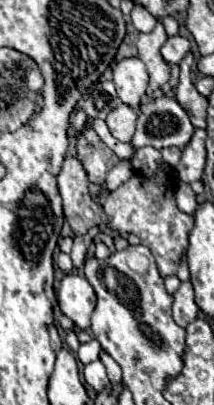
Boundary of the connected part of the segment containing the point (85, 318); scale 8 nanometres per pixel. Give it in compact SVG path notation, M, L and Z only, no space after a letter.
M68 273L60 283L58 303L62 313L70 317L76 323L76 327L80 329L90 327L90 317L96 305L96 293L84 277L76 273Z

